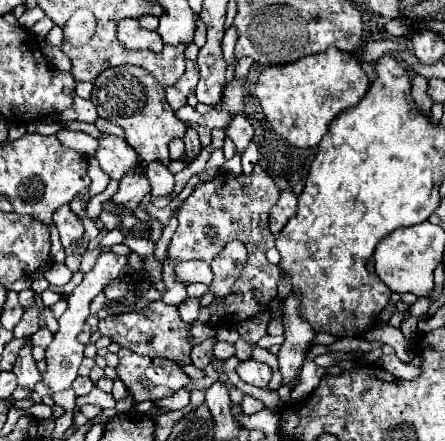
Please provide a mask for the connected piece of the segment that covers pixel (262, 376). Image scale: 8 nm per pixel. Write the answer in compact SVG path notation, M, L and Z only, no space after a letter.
M247 359L243 361L239 367L237 367L237 373L239 377L249 383L249 385L255 385L255 387L267 387L269 379L271 379L271 367L267 363L259 363L259 361L253 361L253 359Z

